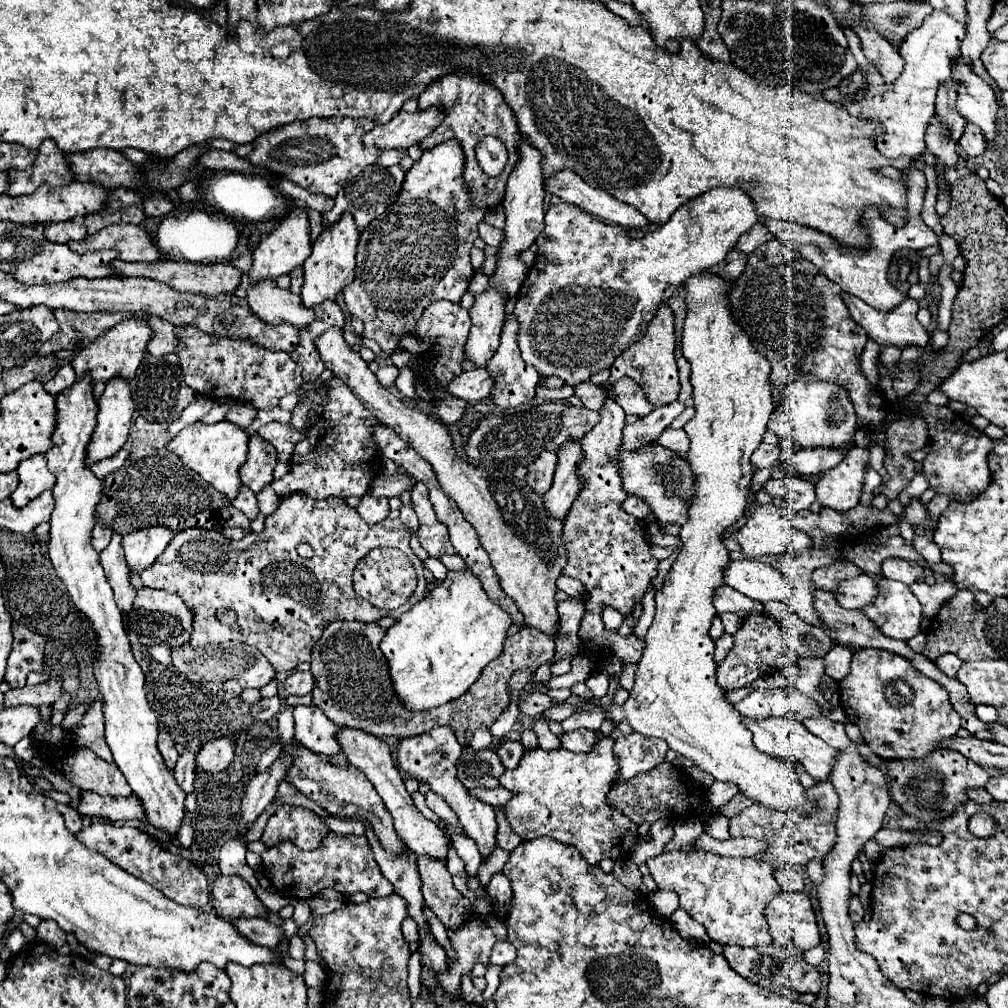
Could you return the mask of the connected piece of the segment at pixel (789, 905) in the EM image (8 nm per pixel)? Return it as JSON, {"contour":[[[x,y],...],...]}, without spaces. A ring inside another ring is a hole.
{"contour":[[[781,890],[765,908],[773,942],[809,950],[819,944],[819,928],[811,900],[805,892]]]}

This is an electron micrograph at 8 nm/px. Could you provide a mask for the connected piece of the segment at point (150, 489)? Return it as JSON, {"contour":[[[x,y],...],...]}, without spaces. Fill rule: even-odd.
{"contour":[[[141,416],[135,418],[131,426],[129,462],[127,466],[105,476],[103,500],[97,506],[97,518],[109,520],[113,532],[121,532],[123,536],[137,528],[167,524],[163,520],[169,520],[167,526],[171,526],[175,532],[191,526],[215,528],[217,524],[229,524],[229,528],[249,530],[247,516],[231,506],[231,500],[225,500],[225,494],[215,490],[211,484],[205,484],[201,476],[197,476],[197,472],[181,462],[179,456],[169,452],[165,448],[167,442],[171,442],[171,434],[165,426],[147,424],[147,420]]]}

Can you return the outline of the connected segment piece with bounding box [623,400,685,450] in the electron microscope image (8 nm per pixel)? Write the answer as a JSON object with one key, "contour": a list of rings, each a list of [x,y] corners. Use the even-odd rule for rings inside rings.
{"contour":[[[675,400],[671,404],[659,406],[655,408],[651,414],[639,418],[635,424],[627,424],[623,428],[623,446],[627,446],[629,450],[639,448],[641,444],[653,442],[661,436],[661,432],[685,410],[685,406]]]}

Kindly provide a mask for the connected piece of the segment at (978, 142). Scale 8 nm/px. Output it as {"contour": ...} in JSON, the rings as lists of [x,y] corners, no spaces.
{"contour":[[[968,123],[965,126],[963,136],[959,140],[959,146],[969,154],[969,156],[977,156],[985,150],[985,138],[978,126]]]}

